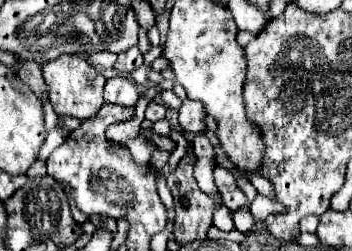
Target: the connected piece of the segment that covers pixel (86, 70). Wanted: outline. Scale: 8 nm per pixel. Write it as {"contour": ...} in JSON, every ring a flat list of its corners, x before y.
{"contour":[[59,56,57,60,45,64,43,78,49,86,49,98,57,114,67,114,67,116,85,120,85,118,93,118,103,106,105,76,79,56]]}

